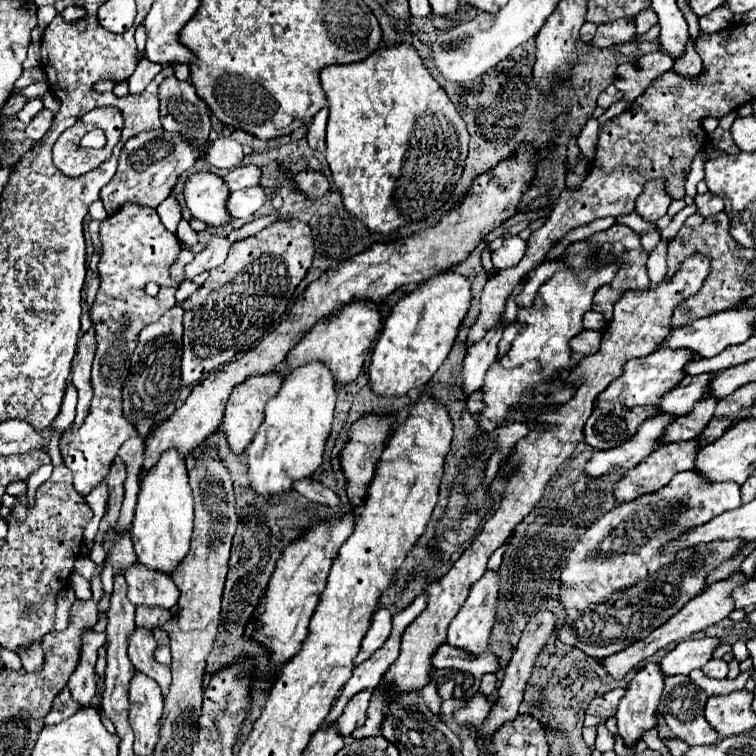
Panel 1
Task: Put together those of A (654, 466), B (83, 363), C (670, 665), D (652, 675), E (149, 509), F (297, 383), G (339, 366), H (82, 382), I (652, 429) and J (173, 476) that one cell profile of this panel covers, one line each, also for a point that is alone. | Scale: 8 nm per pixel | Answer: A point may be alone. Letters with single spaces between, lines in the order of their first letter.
A
B H
C
D
E J
F
G
I

